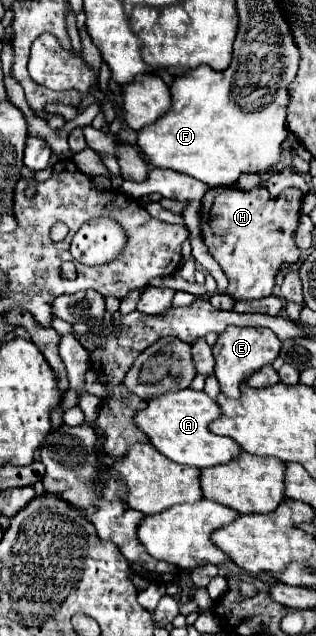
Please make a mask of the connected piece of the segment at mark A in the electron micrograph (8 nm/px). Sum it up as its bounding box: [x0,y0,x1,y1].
[135,388,243,468]

